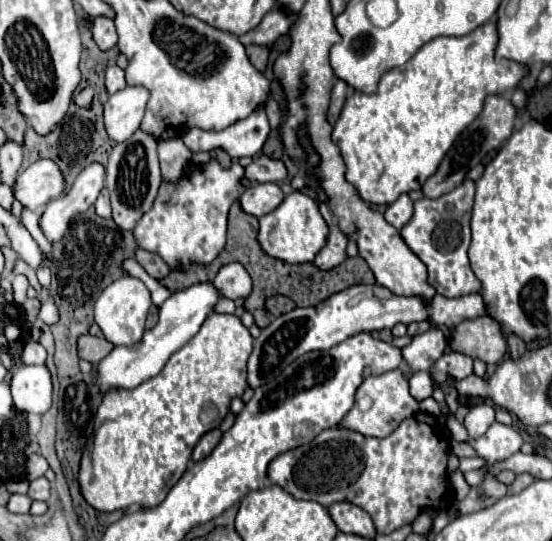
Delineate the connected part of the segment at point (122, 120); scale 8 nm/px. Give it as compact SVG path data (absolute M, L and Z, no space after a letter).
M125 87L109 97L105 105L105 129L109 139L121 143L139 129L147 99L149 91L145 91L145 87Z

